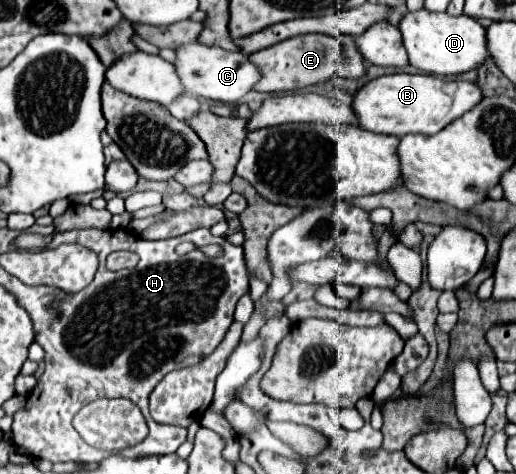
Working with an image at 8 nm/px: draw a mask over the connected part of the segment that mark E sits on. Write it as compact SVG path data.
M304 34L304 36L278 42L260 52L254 52L248 56L248 60L252 60L252 64L260 68L260 80L256 82L256 90L288 92L288 90L298 90L298 88L306 88L306 86L330 80L332 76L360 78L364 76L366 68L364 68L362 56L358 54L352 42L354 42L352 36L342 36L338 40L334 36L324 36L324 34Z

